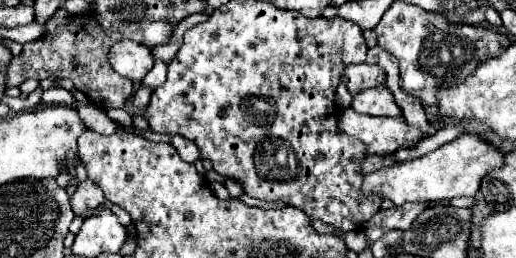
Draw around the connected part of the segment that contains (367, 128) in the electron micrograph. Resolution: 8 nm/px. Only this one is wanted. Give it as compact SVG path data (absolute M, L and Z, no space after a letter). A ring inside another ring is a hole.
M347 108L339 116L339 130L361 138L367 144L367 154L375 156L389 156L399 148L415 146L423 134L415 130L413 126L407 126L407 120L401 118L379 118L379 116L367 116L359 114L351 108Z

